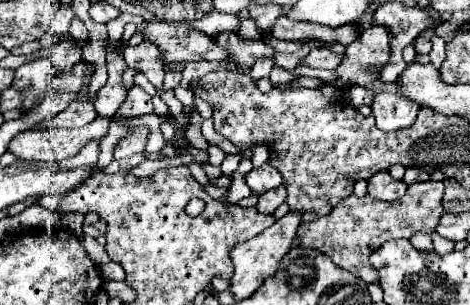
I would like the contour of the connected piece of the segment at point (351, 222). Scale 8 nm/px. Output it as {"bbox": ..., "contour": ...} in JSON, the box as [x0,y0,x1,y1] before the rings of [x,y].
{"bbox":[297,181,443,283],"contour":[[[441,181],[415,183],[407,189],[403,199],[397,199],[393,203],[379,201],[371,195],[365,195],[365,197],[349,195],[329,215],[309,221],[309,223],[301,223],[297,231],[299,245],[307,249],[323,251],[327,257],[331,257],[331,261],[337,267],[343,267],[345,271],[351,271],[363,281],[373,283],[377,281],[377,273],[369,265],[369,255],[377,247],[381,247],[381,243],[387,239],[401,239],[401,237],[411,239],[411,235],[419,231],[433,233],[435,225],[439,223],[439,217],[443,215],[441,199],[443,199]]]}

